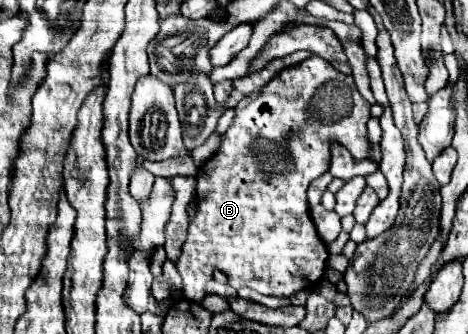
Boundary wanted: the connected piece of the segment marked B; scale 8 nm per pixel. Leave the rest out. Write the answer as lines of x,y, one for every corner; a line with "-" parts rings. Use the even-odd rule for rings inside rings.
319,56
283,68
265,88
237,104
235,120
223,134
221,148
201,166
197,176
197,214
189,224
189,234
177,260
177,270
183,278
183,296
187,300
203,300
205,286
211,280
211,270
225,272
233,288
249,286
265,296
291,296
301,288
313,288
313,284
323,278
329,254
311,222
305,192
311,180
329,170
331,142
347,146
355,160
379,156
379,150
371,148
367,142
369,108
371,104
359,94
353,76
341,74
-
259,138
267,138
267,142
287,142
287,162
267,166
267,162
255,154
255,142
259,142

